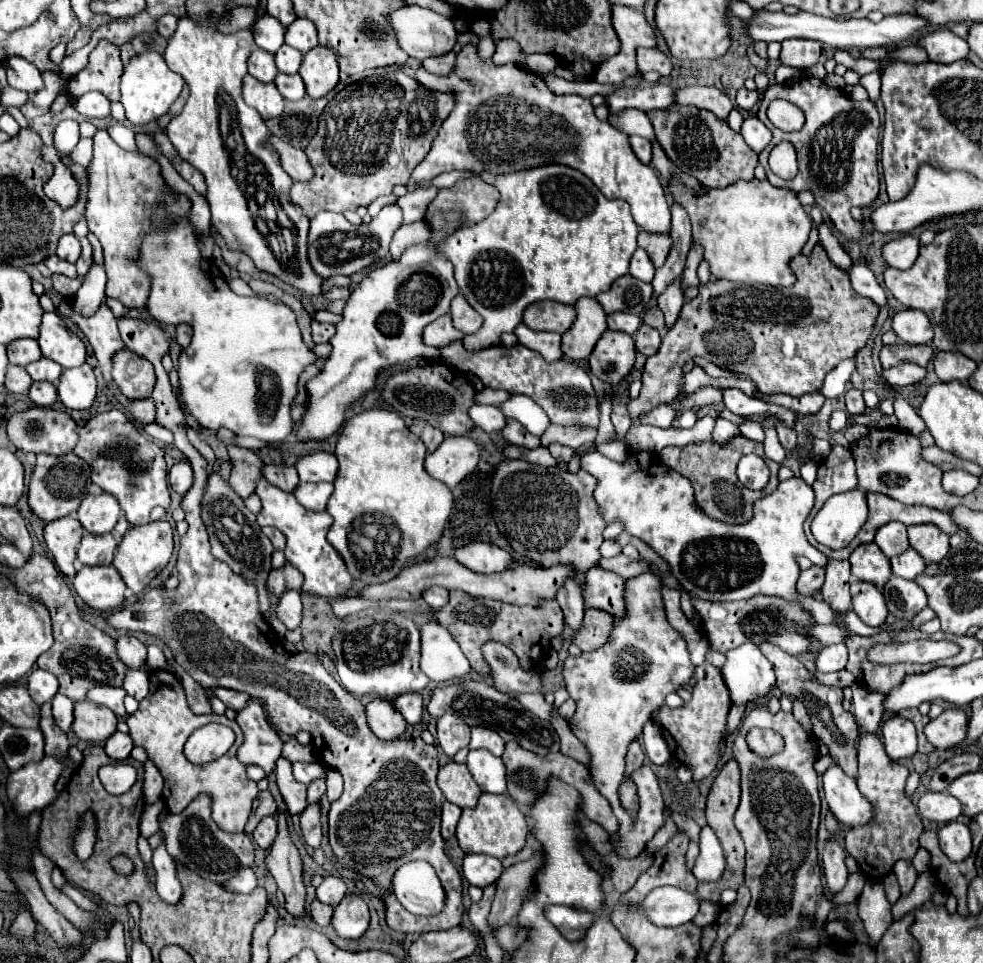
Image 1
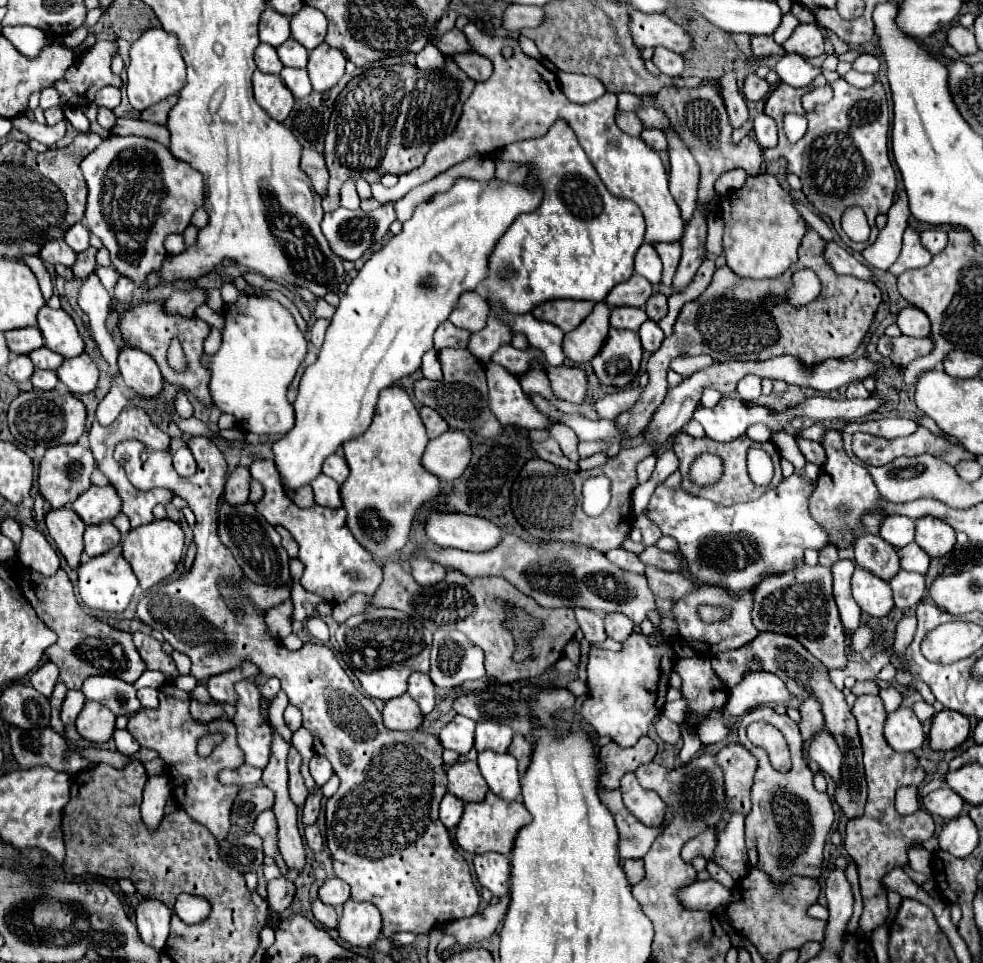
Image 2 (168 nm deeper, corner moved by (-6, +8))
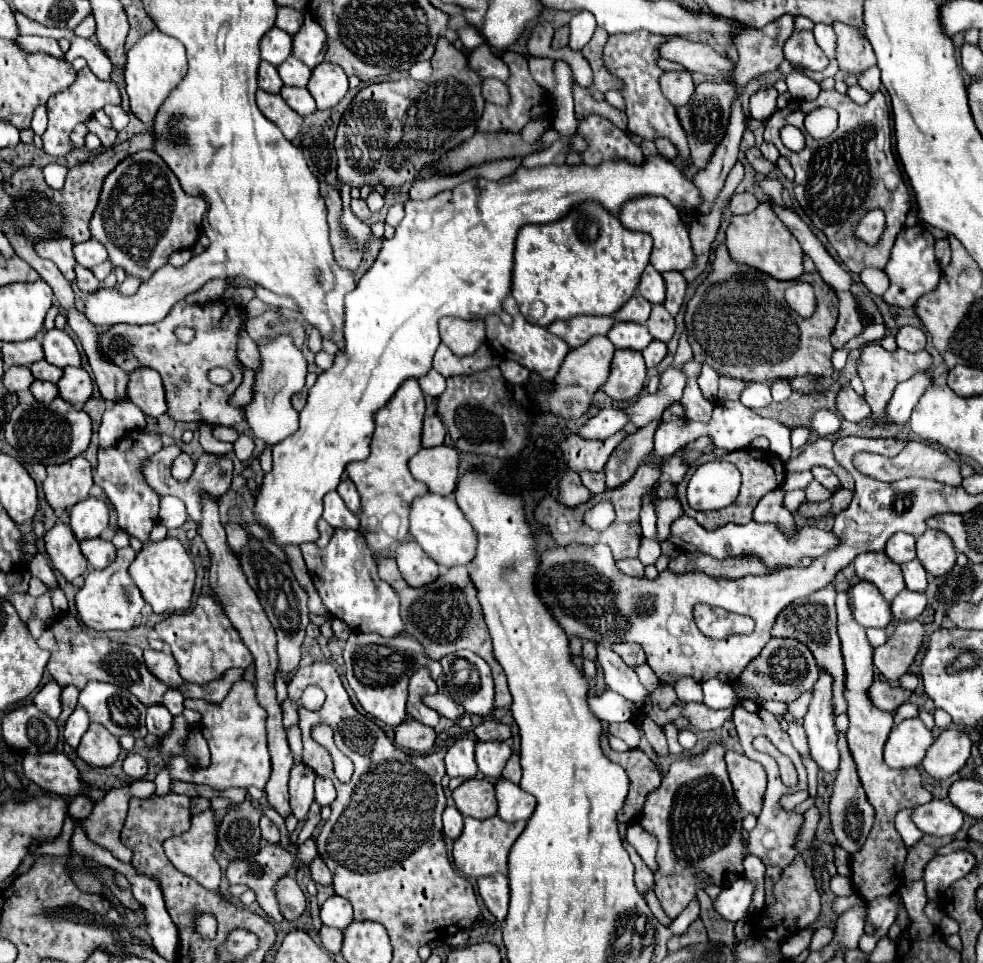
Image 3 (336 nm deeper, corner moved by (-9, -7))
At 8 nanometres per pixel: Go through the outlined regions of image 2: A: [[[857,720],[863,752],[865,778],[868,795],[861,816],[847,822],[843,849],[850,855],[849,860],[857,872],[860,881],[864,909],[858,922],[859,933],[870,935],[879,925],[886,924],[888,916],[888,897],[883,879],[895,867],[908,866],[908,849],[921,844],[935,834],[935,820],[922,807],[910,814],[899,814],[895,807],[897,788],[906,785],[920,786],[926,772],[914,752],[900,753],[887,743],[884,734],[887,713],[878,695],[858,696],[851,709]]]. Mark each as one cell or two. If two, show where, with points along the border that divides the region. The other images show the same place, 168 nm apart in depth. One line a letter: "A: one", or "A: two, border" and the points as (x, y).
A: one

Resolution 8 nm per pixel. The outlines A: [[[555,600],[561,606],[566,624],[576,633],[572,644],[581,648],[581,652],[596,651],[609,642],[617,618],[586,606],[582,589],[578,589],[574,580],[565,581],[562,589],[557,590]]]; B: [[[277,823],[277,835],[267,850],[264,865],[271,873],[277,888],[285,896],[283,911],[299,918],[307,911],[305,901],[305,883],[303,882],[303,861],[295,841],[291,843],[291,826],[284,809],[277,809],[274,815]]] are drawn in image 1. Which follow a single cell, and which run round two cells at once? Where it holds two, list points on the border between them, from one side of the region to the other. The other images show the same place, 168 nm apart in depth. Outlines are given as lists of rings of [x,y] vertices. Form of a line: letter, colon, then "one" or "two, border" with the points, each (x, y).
A: two, border (586, 606), (580, 629), (575, 632)
B: one

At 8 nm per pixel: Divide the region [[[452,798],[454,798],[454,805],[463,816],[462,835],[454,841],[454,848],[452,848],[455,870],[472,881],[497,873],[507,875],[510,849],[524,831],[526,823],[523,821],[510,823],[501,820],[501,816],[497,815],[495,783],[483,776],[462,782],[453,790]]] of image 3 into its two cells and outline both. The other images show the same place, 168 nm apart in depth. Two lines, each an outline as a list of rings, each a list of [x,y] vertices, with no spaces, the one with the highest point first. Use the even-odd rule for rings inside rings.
[[[483,776],[462,782],[453,790],[452,798],[463,817],[485,820],[497,815],[495,783]]]
[[[498,815],[485,820],[463,817],[462,835],[454,841],[452,848],[453,867],[472,881],[497,873],[507,875],[510,849],[525,827],[526,823],[523,821],[510,823],[501,820],[501,816]]]

